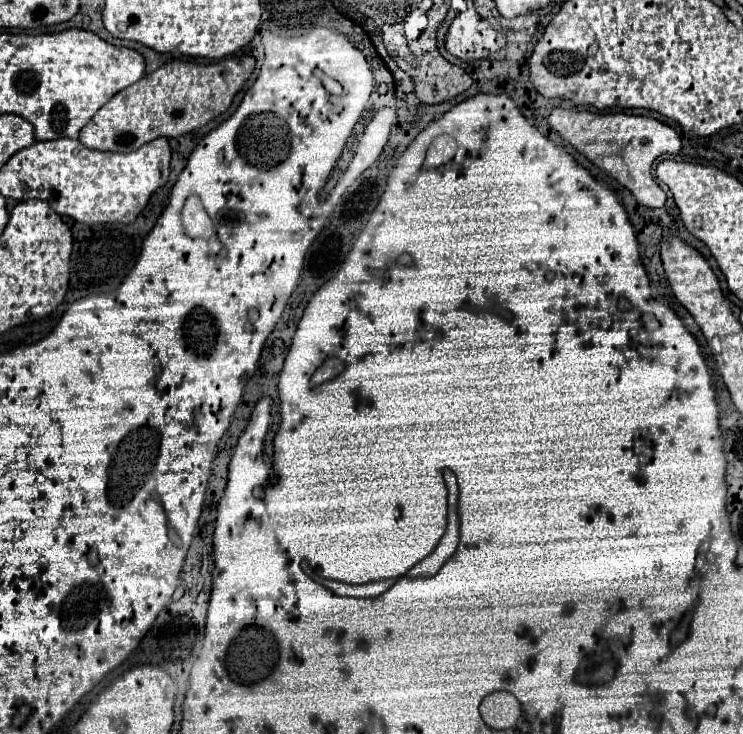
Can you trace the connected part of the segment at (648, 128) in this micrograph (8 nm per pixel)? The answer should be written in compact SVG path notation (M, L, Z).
M553 109L549 115L549 125L591 163L609 173L621 185L625 185L633 193L639 205L643 207L665 205L665 191L653 181L651 165L659 155L679 153L681 139L673 127L643 115L589 113L575 109Z

